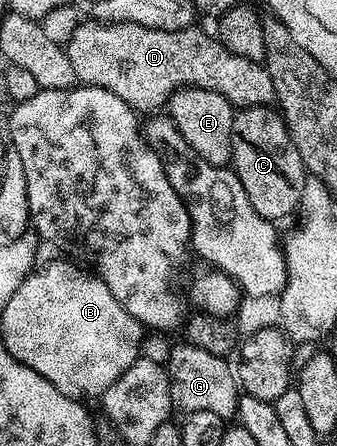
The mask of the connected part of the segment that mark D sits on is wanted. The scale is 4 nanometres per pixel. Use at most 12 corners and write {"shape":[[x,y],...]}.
{"shape":[[79,22],[75,80],[135,112],[181,87],[275,102],[265,66],[201,26]]}

